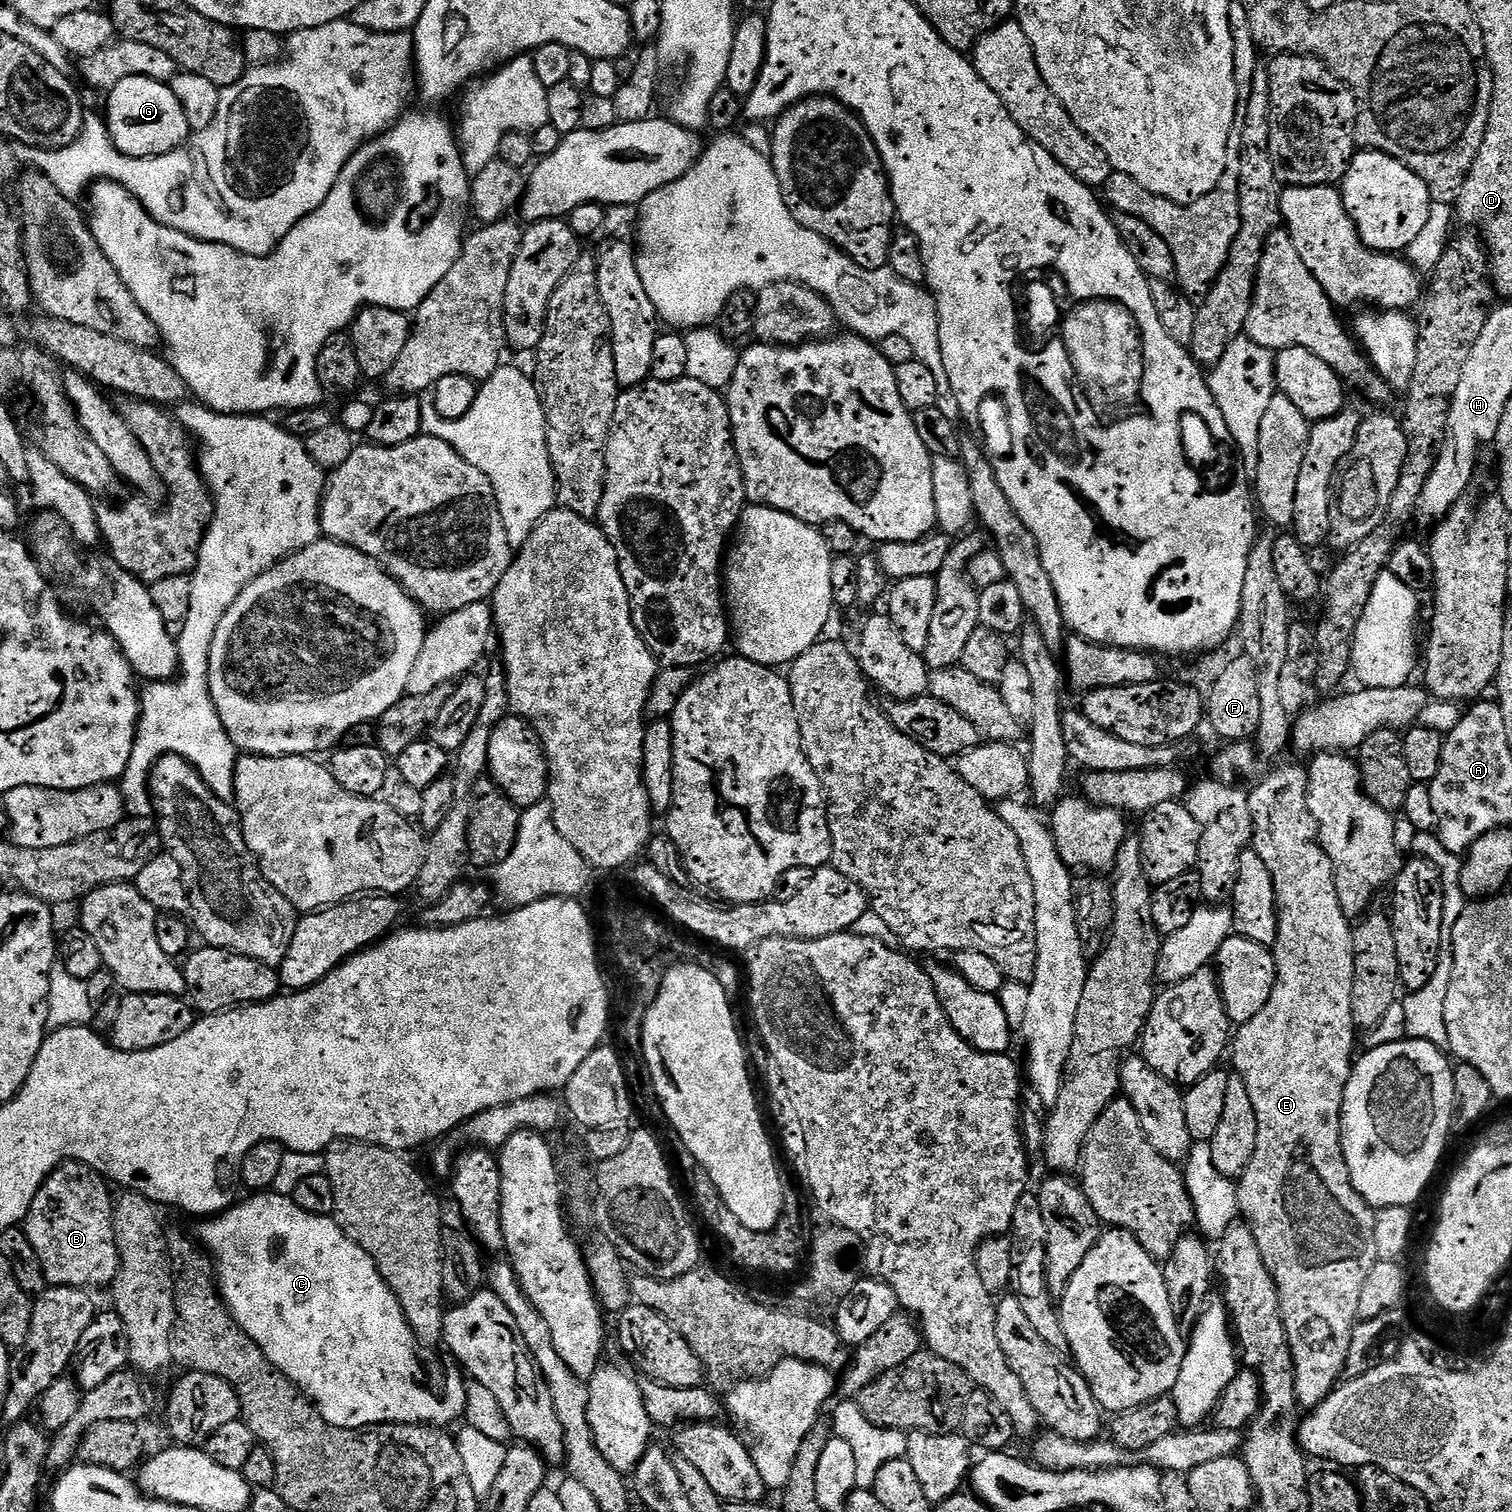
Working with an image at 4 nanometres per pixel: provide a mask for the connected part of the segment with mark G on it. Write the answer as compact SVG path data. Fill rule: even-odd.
M135 76L134 78L122 78L118 86L114 86L107 93L108 96L108 116L106 112L106 123L108 135L120 156L128 156L131 160L152 160L156 156L164 156L167 152L173 152L175 148L185 147L187 138L190 136L186 110L182 102L174 94L171 83L145 76Z

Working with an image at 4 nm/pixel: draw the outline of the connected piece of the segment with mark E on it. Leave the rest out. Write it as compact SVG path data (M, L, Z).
M1280 764L1273 772L1268 772L1256 784L1256 789L1248 792L1248 805L1252 815L1252 842L1251 851L1266 862L1270 870L1270 878L1274 878L1276 890L1276 908L1279 909L1278 938L1274 945L1276 957L1276 985L1270 994L1270 1002L1250 1018L1250 1022L1239 1025L1235 1029L1234 1039L1230 1044L1230 1060L1235 1071L1246 1082L1246 1090L1250 1093L1250 1103L1254 1106L1254 1114L1258 1114L1258 1146L1254 1146L1254 1158L1250 1158L1250 1166L1246 1166L1244 1175L1238 1181L1236 1193L1240 1203L1240 1216L1252 1229L1254 1240L1258 1242L1258 1248L1262 1250L1264 1260L1268 1262L1268 1269L1278 1286L1280 1295L1280 1313L1286 1330L1288 1345L1294 1358L1294 1370L1296 1371L1296 1402L1301 1409L1311 1410L1317 1408L1323 1400L1327 1399L1337 1387L1339 1376L1345 1375L1348 1367L1348 1355L1350 1354L1350 1342L1352 1332L1358 1323L1358 1298L1362 1295L1362 1285L1366 1283L1366 1277L1370 1269L1375 1266L1378 1259L1376 1247L1374 1246L1374 1222L1376 1212L1354 1190L1350 1170L1346 1166L1346 1158L1342 1150L1342 1134L1340 1133L1340 1119L1342 1118L1342 1106L1344 1105L1344 1091L1348 1085L1348 1079L1352 1076L1354 1055L1352 1051L1356 1048L1356 1035L1358 1029L1354 1022L1354 1010L1352 999L1354 998L1354 938L1352 937L1353 921L1347 916L1342 908L1342 902L1338 896L1336 885L1336 871L1332 865L1332 859L1326 854L1326 850L1320 844L1320 831L1314 814L1310 814L1310 802L1308 801L1308 774L1303 767L1296 764Z

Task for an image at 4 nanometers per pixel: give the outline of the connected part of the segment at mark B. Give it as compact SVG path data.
M67 1160L48 1175L38 1194L34 1194L32 1209L22 1221L22 1227L30 1238L30 1246L34 1246L34 1254L38 1254L38 1262L42 1262L44 1277L49 1285L61 1284L71 1288L96 1290L99 1284L108 1286L115 1280L116 1271L120 1269L120 1259L112 1221L114 1196L113 1193L108 1193L108 1188L110 1189L109 1181L99 1172L77 1160Z

